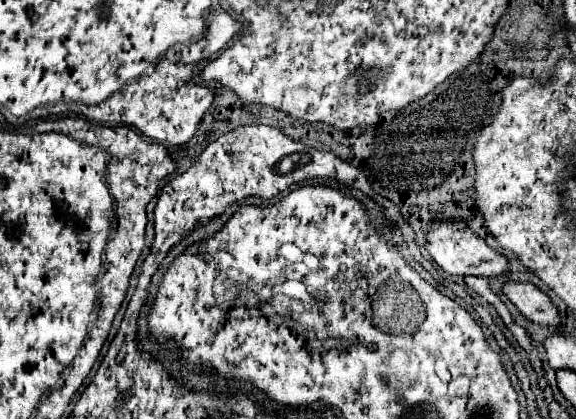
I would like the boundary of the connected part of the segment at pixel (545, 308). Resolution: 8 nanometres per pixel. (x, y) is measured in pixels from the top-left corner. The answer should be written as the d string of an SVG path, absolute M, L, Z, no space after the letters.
M506 281L502 293L514 303L514 307L530 321L540 325L560 325L560 315L550 297L532 283Z

